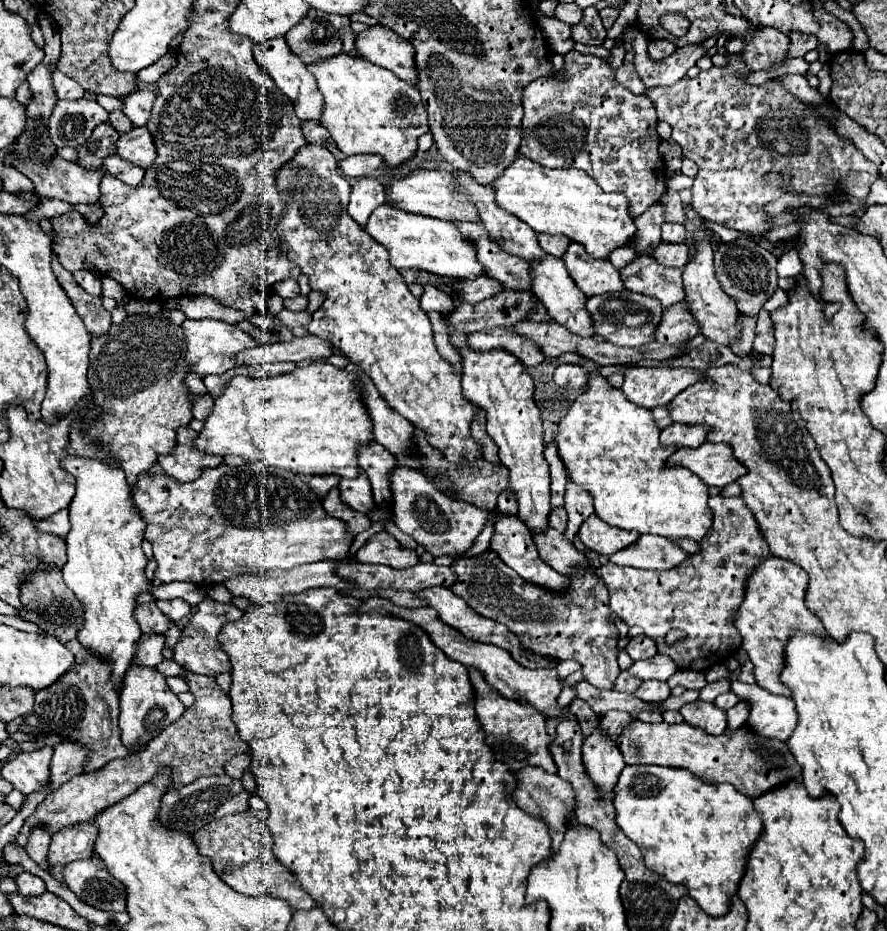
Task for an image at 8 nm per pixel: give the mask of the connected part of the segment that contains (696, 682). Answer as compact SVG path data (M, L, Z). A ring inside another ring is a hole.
M679 670L667 681L671 689L682 685L686 689L701 690L707 683L705 674L695 670Z

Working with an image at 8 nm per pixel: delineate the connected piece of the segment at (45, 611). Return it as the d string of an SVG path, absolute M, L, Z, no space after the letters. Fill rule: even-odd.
M49 566L45 570L37 570L35 574L29 574L21 582L21 608L19 616L27 622L37 624L45 634L55 636L59 642L67 644L69 640L77 638L79 628L83 626L83 604L79 598L67 588L61 576L61 568Z

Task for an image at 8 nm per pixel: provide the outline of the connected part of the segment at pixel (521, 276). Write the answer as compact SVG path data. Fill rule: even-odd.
M459 222L457 228L477 244L477 258L487 268L491 278L499 280L503 288L509 290L531 290L531 262L519 260L519 256L511 256L503 252L495 240L483 236L475 240L475 224L473 222Z

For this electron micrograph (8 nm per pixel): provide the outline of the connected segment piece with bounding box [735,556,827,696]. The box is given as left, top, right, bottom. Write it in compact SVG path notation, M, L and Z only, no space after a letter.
M769 556L761 562L761 566L755 568L753 576L749 578L745 600L735 618L735 626L743 636L743 650L747 650L755 666L755 680L771 694L791 696L791 692L787 692L779 680L779 672L783 670L783 648L787 646L787 640L795 632L827 636L823 624L819 624L819 618L813 616L805 606L805 590L807 572L801 566Z

